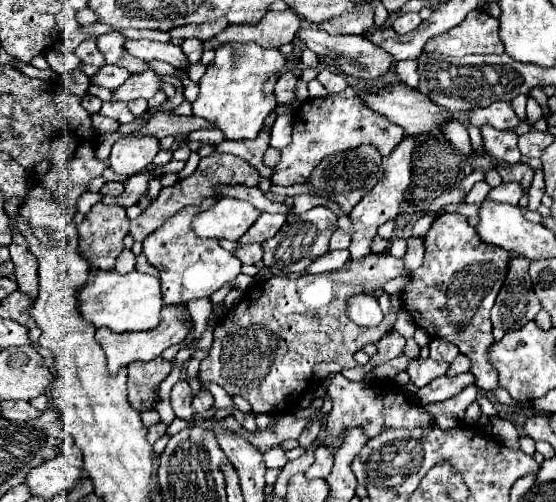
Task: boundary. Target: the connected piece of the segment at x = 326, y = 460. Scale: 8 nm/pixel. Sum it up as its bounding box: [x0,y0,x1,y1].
[305,447,333,479]

